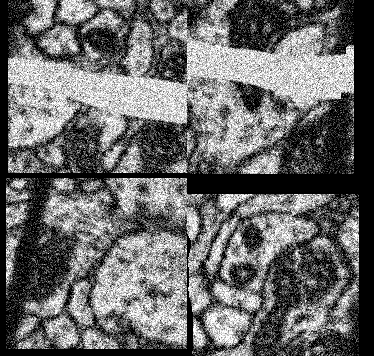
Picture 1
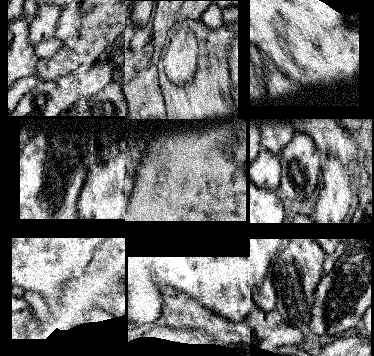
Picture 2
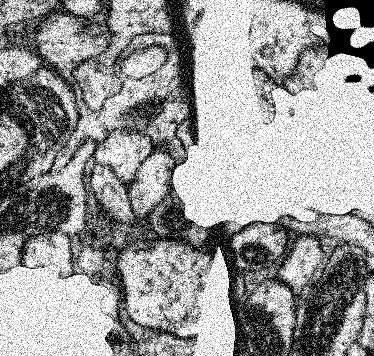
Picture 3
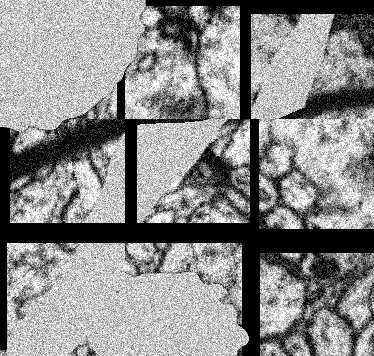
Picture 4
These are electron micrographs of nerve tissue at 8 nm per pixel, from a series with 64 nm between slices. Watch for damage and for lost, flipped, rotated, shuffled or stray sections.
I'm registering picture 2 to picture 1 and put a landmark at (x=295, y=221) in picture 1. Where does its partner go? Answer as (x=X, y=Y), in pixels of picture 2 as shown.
(x=81, y=78)

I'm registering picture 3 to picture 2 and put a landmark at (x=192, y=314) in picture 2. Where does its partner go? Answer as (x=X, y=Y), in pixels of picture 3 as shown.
(x=164, y=346)

